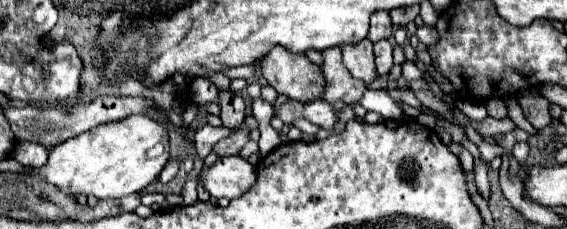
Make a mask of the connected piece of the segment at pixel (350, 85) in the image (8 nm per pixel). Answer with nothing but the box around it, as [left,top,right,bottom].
[323,48,367,106]

